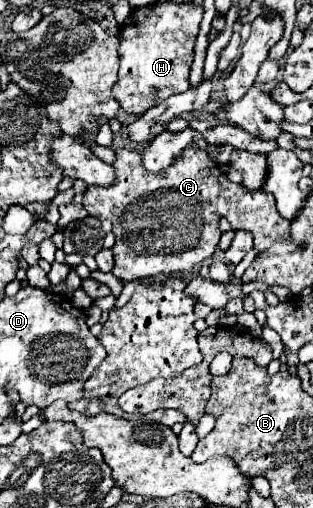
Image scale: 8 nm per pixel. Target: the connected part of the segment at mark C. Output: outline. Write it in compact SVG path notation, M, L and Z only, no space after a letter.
M189 145L163 173L147 173L139 165L139 155L127 149L115 151L111 167L115 169L115 185L109 185L107 189L89 185L83 193L83 207L89 215L97 219L109 219L113 223L113 275L121 281L137 281L159 273L173 275L191 271L195 265L201 265L217 249L221 237L219 217L225 217L235 229L251 231L254 235L254 248L258 252L269 249L277 239L283 239L289 233L289 221L279 215L273 195L263 191L247 191L243 185L231 183L227 175L217 167L217 163L207 155L207 151L197 151L195 145Z

